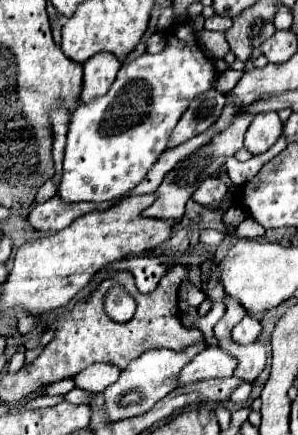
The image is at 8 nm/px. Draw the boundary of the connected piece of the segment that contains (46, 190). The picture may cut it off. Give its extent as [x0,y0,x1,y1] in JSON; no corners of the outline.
[36,180,57,203]

